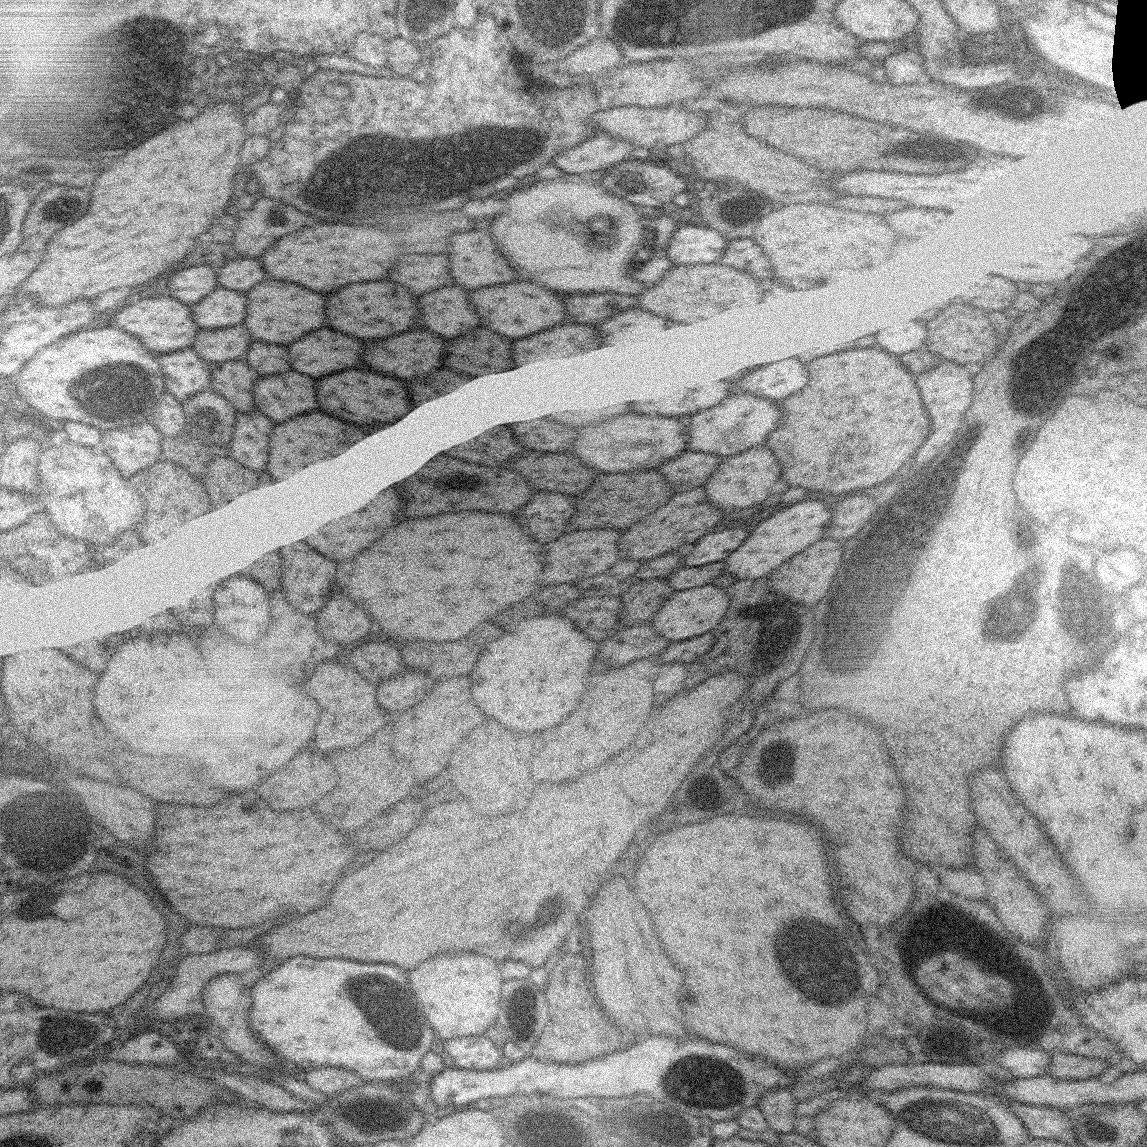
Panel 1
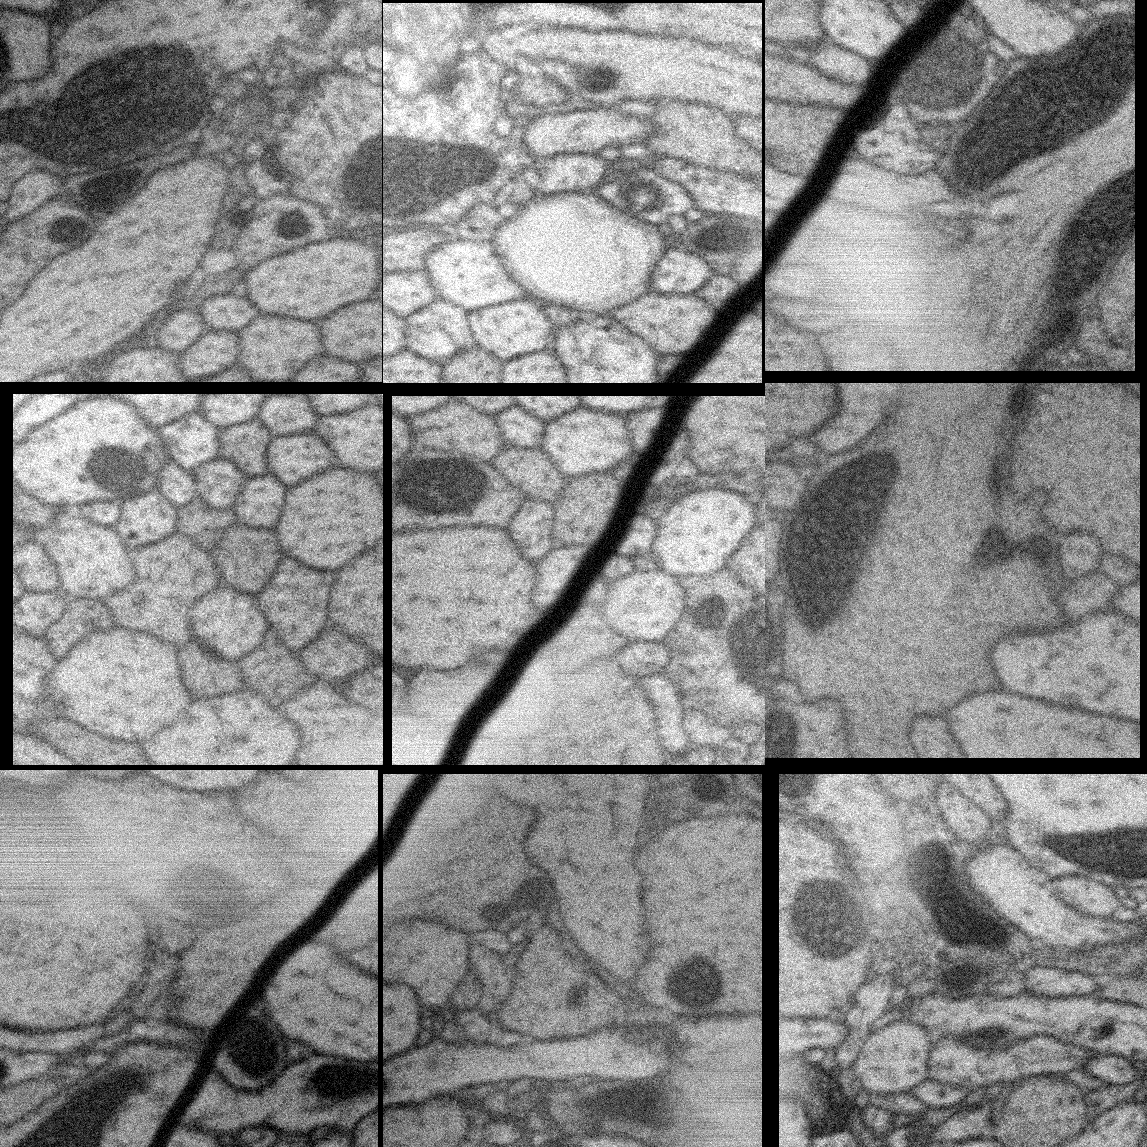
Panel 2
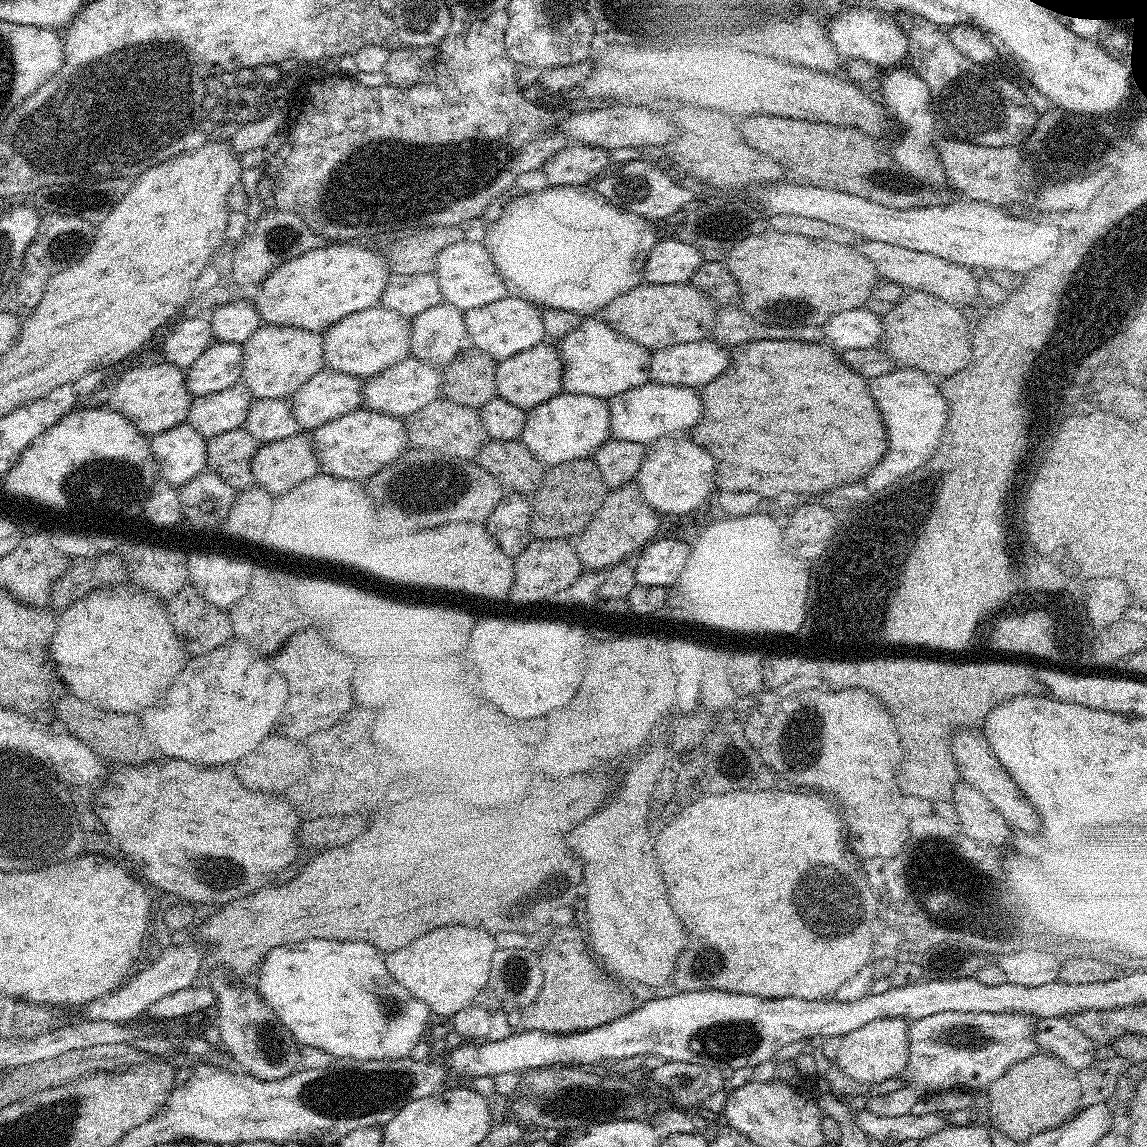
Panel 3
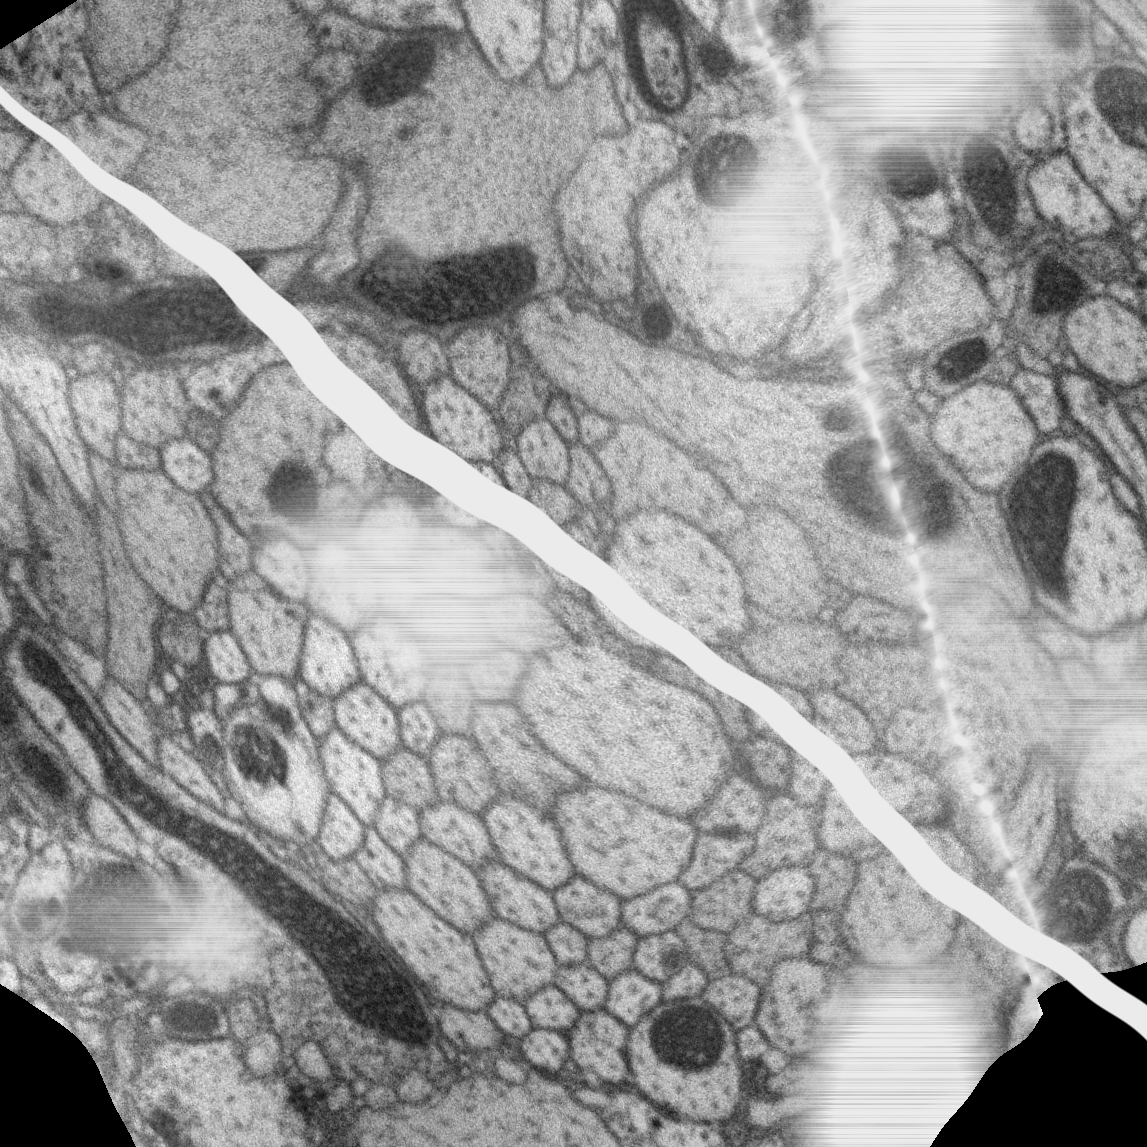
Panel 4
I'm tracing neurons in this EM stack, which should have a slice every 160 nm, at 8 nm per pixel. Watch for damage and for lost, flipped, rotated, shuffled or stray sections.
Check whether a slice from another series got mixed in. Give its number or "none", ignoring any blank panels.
none

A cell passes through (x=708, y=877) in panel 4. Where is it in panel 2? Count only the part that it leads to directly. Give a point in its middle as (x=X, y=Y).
(x=295, y=604)

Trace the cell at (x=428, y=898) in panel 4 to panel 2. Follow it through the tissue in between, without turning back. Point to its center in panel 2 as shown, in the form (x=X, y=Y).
(x=369, y=330)

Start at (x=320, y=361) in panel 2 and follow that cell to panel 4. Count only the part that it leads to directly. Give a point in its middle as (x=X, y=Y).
(x=513, y=896)

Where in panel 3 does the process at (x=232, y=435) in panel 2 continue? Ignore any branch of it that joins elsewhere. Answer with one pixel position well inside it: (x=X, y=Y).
(x=231, y=456)

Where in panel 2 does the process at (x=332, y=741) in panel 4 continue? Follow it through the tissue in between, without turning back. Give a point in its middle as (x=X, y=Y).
(x=511, y=331)

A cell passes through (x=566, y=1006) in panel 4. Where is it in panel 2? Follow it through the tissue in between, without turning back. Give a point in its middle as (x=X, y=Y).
(x=217, y=352)

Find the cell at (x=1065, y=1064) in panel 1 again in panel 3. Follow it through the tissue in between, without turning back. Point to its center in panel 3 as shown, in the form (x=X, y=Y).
(x=1076, y=971)

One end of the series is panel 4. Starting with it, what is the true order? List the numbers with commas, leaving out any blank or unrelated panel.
4, 1, 3, 2

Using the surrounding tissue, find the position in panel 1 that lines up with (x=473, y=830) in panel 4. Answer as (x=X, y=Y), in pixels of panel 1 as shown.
(x=414, y=371)

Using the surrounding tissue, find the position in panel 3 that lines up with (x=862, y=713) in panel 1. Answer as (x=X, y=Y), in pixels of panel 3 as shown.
(x=880, y=695)

